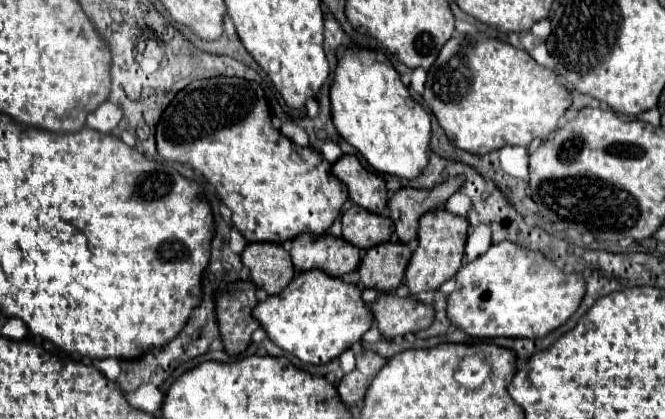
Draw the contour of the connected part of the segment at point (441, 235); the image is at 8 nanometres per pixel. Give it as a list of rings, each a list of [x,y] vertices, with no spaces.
[[[444,209],[426,213],[420,219],[418,227],[418,247],[414,249],[410,263],[404,271],[404,283],[410,295],[420,291],[436,291],[442,283],[452,279],[462,265],[464,257],[464,243],[468,235],[468,221],[466,217],[456,217]]]

